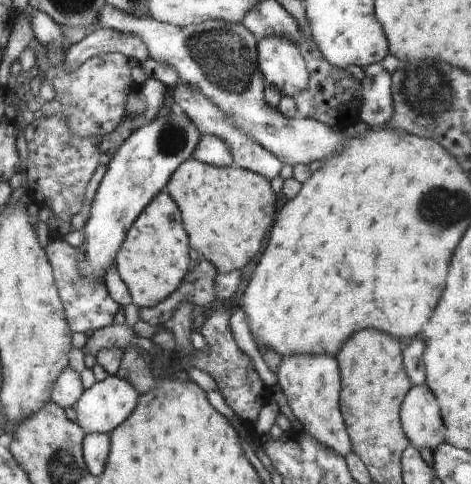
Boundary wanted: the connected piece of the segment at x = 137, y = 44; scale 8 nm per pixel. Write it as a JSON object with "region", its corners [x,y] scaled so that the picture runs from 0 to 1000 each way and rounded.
{"region":[[[208,54],[204,64],[195,64],[144,101],[136,134],[142,143],[170,138],[183,122],[191,122],[204,110],[255,110],[272,122],[287,122],[293,132],[314,122],[310,93],[297,76]]]}

